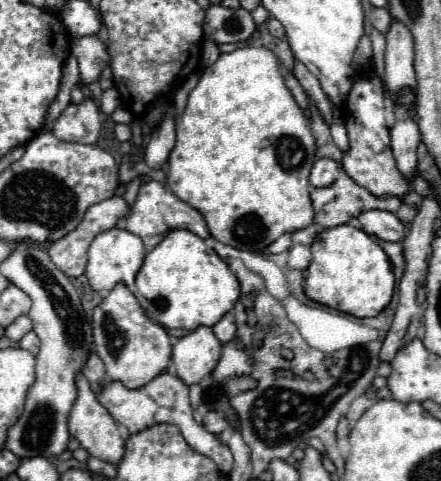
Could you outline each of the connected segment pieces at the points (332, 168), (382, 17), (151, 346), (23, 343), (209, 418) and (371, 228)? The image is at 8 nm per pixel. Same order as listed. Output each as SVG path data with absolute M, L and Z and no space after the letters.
M322 157L312 167L310 183L314 187L328 187L328 185L332 185L336 181L338 173L340 173L340 165L330 157Z
M382 7L382 9L372 9L372 13L370 13L370 21L372 21L372 25L374 25L380 33L386 33L388 27L390 27L392 17L390 17L388 9Z
M118 283L108 293L108 297L104 297L100 305L96 305L92 315L92 333L94 351L104 361L110 381L120 381L128 389L138 389L168 369L172 345L166 329L148 319L138 299L124 283Z
M30 331L28 335L24 335L24 339L20 339L20 347L26 349L26 351L30 351L30 353L38 353L38 349L40 349L38 335L34 331Z
M208 411L204 415L204 429L210 433L222 433L228 427L228 421L218 411Z
M364 211L358 215L362 229L370 235L376 235L382 241L400 243L406 237L402 221L390 211Z

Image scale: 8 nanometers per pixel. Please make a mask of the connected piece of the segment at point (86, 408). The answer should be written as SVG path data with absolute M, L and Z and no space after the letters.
M82 373L80 375L80 395L70 411L70 417L68 417L68 431L72 437L76 437L80 441L80 445L94 457L98 459L104 459L106 463L112 463L112 465L118 465L120 459L124 457L124 439L122 439L122 433L116 425L116 421L108 415L108 411L100 405L100 401L96 399L96 393L88 387L88 379L84 379Z

